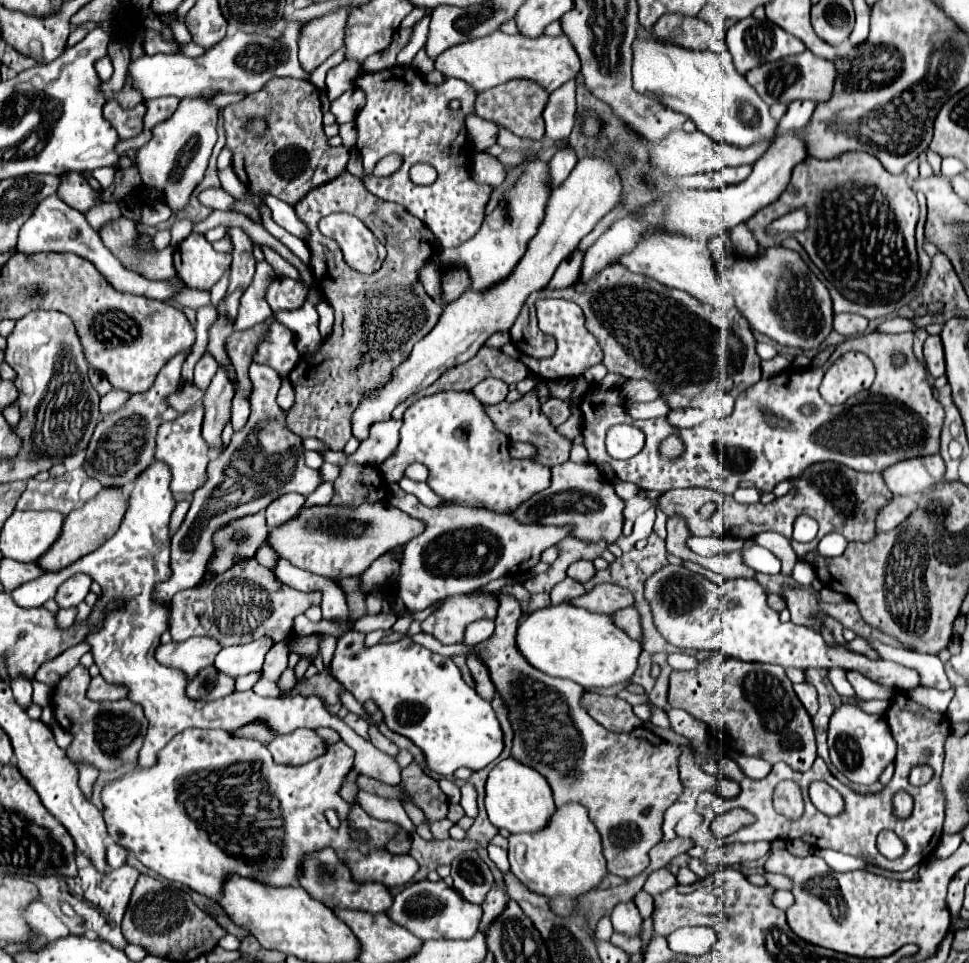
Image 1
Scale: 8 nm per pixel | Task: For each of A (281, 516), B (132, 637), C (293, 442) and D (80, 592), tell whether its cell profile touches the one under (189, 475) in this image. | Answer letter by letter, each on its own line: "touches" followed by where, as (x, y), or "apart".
A: apart
B: touches (169, 471)
C: touches (207, 476)
D: apart

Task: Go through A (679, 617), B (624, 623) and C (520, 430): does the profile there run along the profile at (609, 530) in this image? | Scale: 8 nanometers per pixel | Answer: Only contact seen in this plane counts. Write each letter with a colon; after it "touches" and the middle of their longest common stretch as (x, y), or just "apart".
A: apart
B: apart
C: touches (560, 463)

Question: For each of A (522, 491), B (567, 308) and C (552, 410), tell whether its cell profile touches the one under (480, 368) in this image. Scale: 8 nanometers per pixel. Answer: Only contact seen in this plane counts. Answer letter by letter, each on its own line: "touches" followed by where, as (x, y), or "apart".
A: touches (430, 395)
B: touches (525, 366)
C: apart

